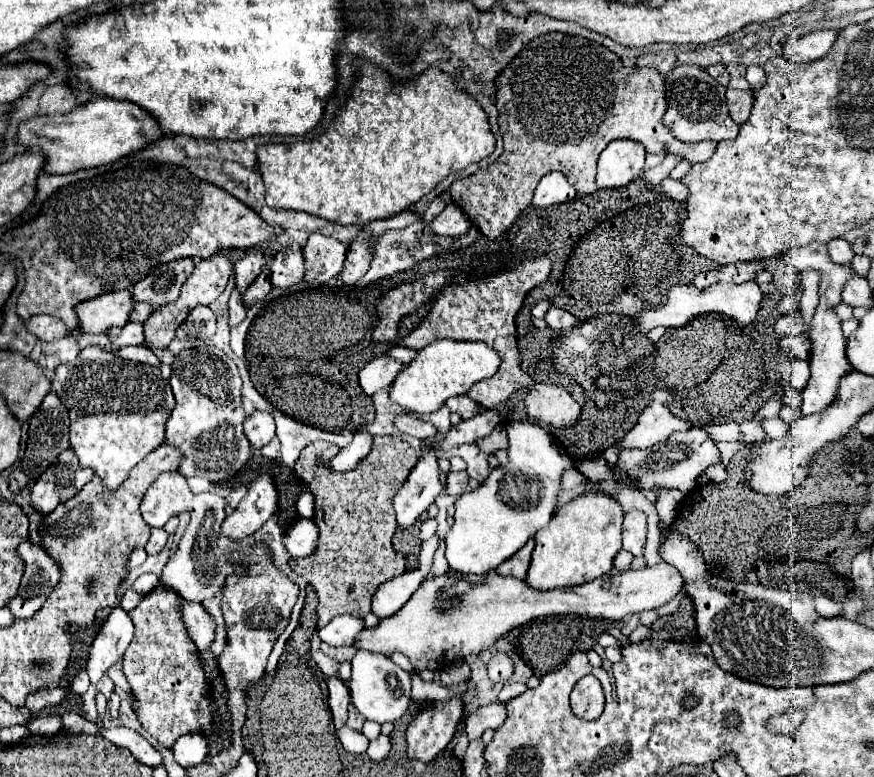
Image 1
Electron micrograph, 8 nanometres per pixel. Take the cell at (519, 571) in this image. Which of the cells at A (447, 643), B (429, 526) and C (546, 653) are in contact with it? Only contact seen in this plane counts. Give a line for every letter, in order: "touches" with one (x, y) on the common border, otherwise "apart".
A: touches (509, 575)
B: apart
C: apart

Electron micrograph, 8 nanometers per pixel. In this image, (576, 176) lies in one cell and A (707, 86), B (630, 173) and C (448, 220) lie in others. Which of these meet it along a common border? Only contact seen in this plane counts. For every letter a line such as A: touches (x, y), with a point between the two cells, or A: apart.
A: touches (669, 128)
B: touches (607, 145)
C: touches (463, 211)

